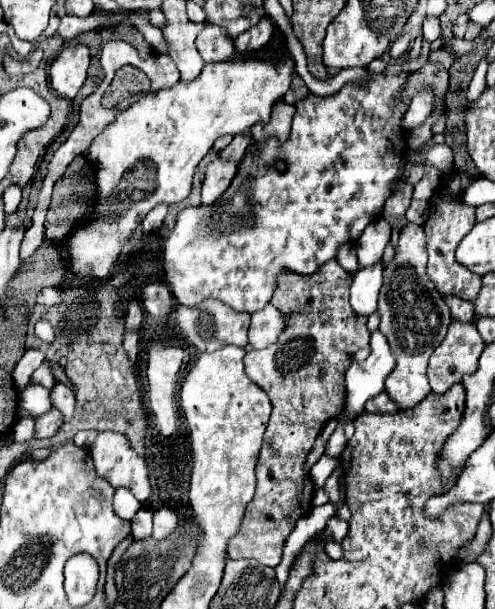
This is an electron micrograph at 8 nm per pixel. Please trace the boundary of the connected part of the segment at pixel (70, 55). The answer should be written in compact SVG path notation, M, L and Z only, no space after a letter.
M68 45L50 65L50 85L64 99L74 99L80 91L90 65L90 51L86 45Z

